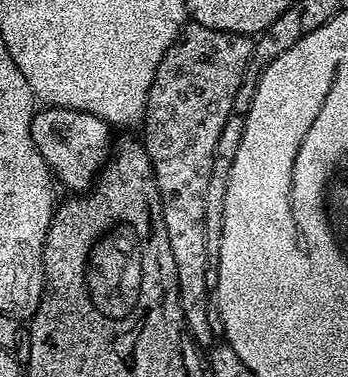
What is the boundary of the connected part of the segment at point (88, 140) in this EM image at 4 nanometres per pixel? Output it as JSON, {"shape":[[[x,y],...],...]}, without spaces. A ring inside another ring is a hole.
{"shape":[[[58,106],[38,109],[31,120],[31,136],[35,140],[35,148],[39,148],[52,177],[60,185],[62,182],[69,192],[85,192],[92,187],[111,154],[109,133],[109,123],[99,116]]]}

